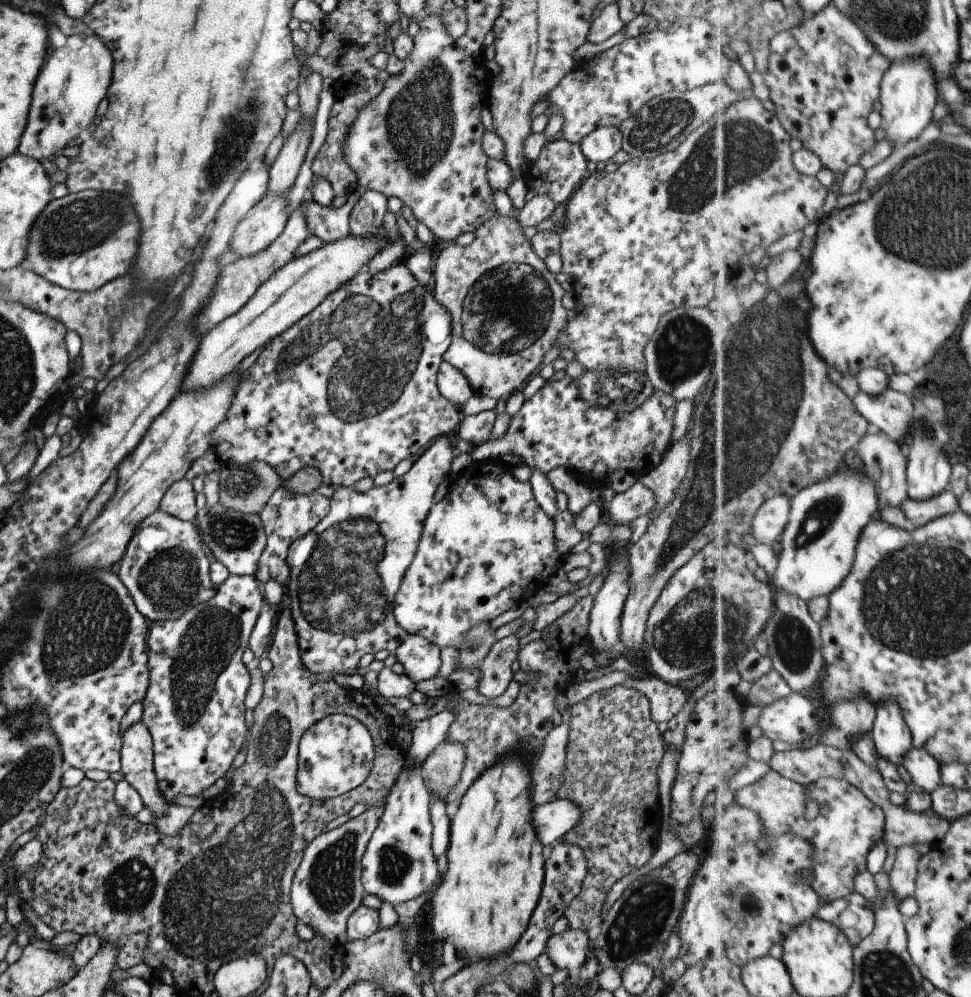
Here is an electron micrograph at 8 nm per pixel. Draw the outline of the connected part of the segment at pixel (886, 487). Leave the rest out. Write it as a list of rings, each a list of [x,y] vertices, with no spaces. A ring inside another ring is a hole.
[[[876,428],[866,434],[866,437],[856,446],[855,451],[862,459],[869,478],[873,478],[878,484],[879,502],[882,503],[879,513],[881,514],[885,508],[901,507],[901,504],[909,496],[909,484],[907,484],[908,456],[901,444],[891,439],[883,430]]]

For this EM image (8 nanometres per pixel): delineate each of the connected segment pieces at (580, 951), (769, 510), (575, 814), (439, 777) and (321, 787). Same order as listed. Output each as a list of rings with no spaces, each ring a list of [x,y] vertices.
[[[568,929],[551,934],[545,942],[543,953],[556,969],[565,969],[574,974],[587,960],[589,950],[592,947],[589,946],[586,930]]]
[[[779,494],[763,503],[753,519],[753,542],[763,545],[781,541],[781,536],[789,524],[791,499],[787,494]]]
[[[554,799],[531,810],[537,840],[545,846],[557,842],[579,820],[579,808],[565,799]]]
[[[444,737],[435,750],[420,765],[420,775],[429,796],[437,796],[439,800],[449,794],[449,790],[457,784],[463,770],[465,752],[459,742],[447,742]]]
[[[341,712],[324,716],[299,739],[295,788],[301,796],[316,801],[345,794],[367,778],[373,756],[372,738],[361,722]]]

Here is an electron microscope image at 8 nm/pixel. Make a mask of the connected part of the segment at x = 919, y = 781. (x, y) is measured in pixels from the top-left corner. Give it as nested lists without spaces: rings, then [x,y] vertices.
[[[913,747],[905,756],[903,766],[912,777],[916,788],[933,794],[939,786],[943,786],[939,762],[925,750]]]

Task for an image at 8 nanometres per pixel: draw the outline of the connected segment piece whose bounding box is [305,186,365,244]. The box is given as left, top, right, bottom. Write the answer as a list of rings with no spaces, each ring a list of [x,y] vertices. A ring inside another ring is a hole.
[[[356,186],[351,192],[346,196],[346,202],[343,203],[339,208],[325,207],[321,206],[308,197],[307,202],[305,202],[305,226],[309,230],[310,236],[317,236],[322,243],[327,244],[327,242],[335,242],[335,240],[341,240],[348,235],[348,216],[353,208],[353,205],[359,200],[359,196],[363,196],[365,192],[364,188]]]

